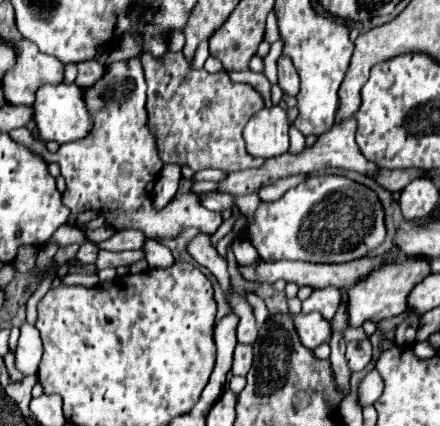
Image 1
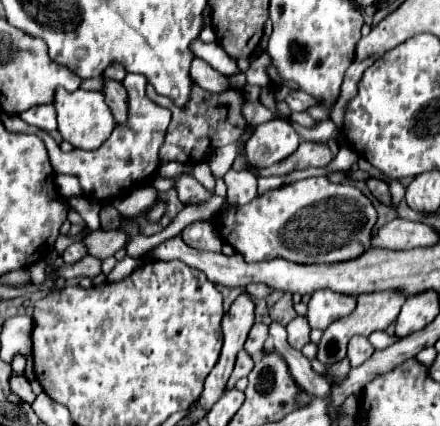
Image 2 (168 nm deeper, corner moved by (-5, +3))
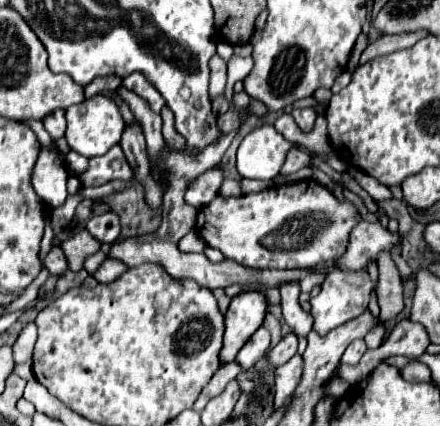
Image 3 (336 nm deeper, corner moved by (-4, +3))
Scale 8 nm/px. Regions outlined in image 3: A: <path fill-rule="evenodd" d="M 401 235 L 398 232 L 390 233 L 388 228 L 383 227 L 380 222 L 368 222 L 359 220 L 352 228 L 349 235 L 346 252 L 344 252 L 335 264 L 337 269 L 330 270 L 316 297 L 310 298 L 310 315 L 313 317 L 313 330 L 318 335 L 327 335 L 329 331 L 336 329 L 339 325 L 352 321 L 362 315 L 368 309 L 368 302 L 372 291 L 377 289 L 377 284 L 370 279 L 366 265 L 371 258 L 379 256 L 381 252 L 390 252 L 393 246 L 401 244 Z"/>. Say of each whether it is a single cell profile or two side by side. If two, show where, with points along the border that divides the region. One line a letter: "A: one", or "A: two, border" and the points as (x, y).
A: two, border (365, 268), (362, 267), (358, 270), (337, 269)

